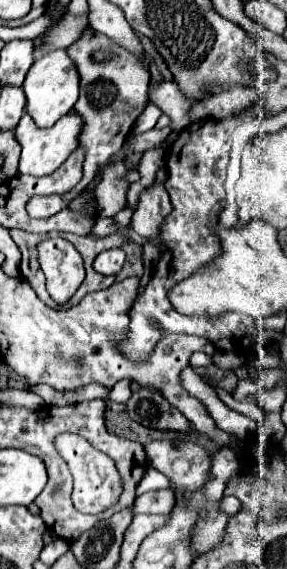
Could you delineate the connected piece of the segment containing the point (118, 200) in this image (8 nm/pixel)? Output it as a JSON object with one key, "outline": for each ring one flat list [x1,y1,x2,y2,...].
{"outline":[[124,162,113,163,103,171,94,193,98,217,113,217,125,208,129,182,122,178,125,178,126,173]]}

